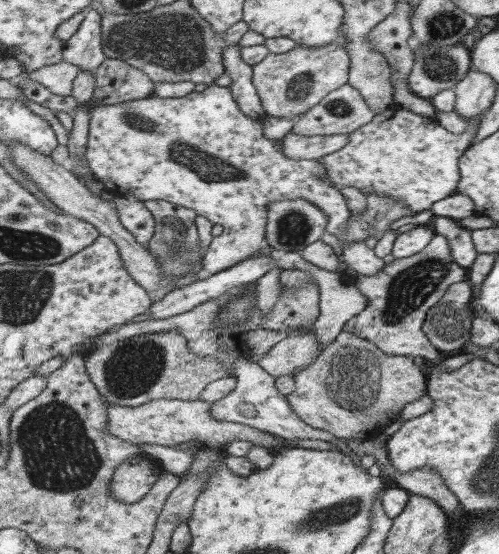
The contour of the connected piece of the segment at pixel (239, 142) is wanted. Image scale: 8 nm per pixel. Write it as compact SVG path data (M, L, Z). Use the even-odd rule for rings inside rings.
M217 85L207 86L201 92L191 90L182 97L160 98L150 95L146 98L138 98L122 103L115 103L112 105L94 105L88 103L88 132L86 146L84 147L84 157L88 162L88 169L93 174L93 178L98 180L106 191L112 195L121 196L122 194L129 193L130 195L138 198L143 203L147 200L163 200L184 207L185 209L192 209L198 216L205 217L205 219L212 225L222 226L222 233L218 237L214 237L208 244L206 251L201 257L201 270L198 279L202 280L210 275L216 274L220 271L225 271L242 261L249 258L258 258L259 256L268 256L274 250L265 242L265 226L267 223L267 210L269 204L276 201L285 201L285 199L305 199L305 201L325 216L326 222L324 230L327 234L336 236L337 239L343 239L343 231L345 231L345 224L347 217L351 215L349 208L346 206L346 201L341 195L344 186L352 186L360 191L363 196L365 195L379 195L379 197L394 198L399 201L403 207L410 209L413 214L422 212L423 210L430 210L433 216L442 216L451 218L452 220L462 220L465 217L474 215L474 203L466 195L455 193L456 184L459 180L459 171L457 168L458 158L464 153L464 150L470 146L470 140L476 133L479 118L468 118L465 120L466 129L462 133L450 133L446 129L440 127L434 118L416 115L407 109L400 108L393 105L387 106L382 113L375 114L368 123L356 128L348 134L348 143L334 151L328 153L324 157L313 159L296 160L284 156L282 153L281 139L270 140L261 133L261 125L254 118L250 118L240 112L238 104L232 98L230 88L220 87Z

